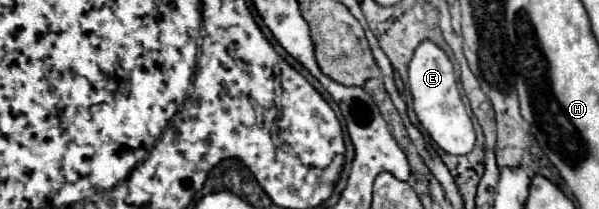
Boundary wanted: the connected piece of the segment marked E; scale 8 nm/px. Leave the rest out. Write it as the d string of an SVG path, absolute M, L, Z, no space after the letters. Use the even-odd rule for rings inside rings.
M423 41L409 63L409 91L413 95L413 111L419 119L419 123L425 127L429 137L451 155L467 155L475 145L475 131L473 123L465 111L465 105L461 101L453 65L447 59L445 51L441 51L431 41Z

